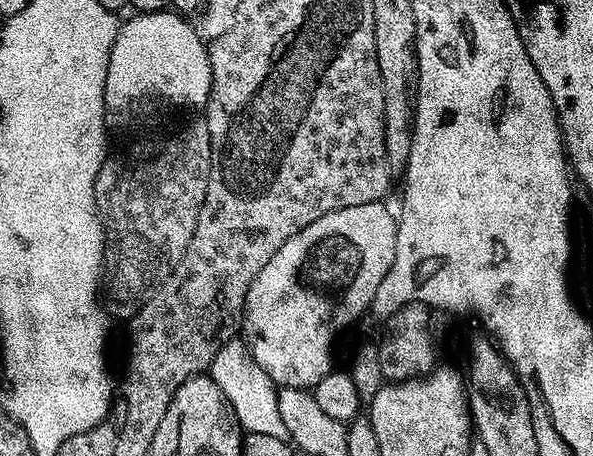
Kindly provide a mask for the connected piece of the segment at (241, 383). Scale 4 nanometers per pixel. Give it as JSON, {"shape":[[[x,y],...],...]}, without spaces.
{"shape":[[[234,338],[229,340],[215,354],[213,365],[208,370],[208,375],[223,390],[237,413],[237,419],[246,433],[271,434],[271,438],[289,440],[287,426],[283,424],[283,417],[279,414],[279,402],[277,401],[278,385],[273,379],[255,362],[253,353],[244,339]]]}

